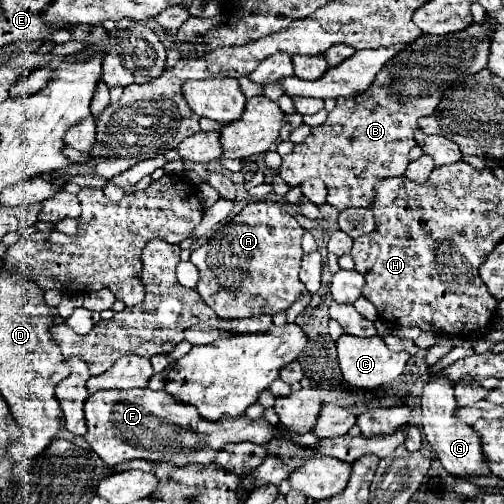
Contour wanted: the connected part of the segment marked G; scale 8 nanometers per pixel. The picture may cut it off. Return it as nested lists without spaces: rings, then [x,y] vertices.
[[[430,375],[428,383],[424,383],[424,393],[422,393],[422,399],[420,399],[420,407],[422,407],[422,429],[424,429],[426,441],[436,451],[442,467],[450,475],[466,479],[466,477],[490,473],[488,463],[484,461],[484,455],[482,455],[480,437],[476,435],[476,431],[470,425],[460,423],[458,417],[454,415],[454,411],[456,411],[454,385],[446,377]]]

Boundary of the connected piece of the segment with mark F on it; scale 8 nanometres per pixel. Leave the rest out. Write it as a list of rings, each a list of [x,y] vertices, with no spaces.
[[[148,387],[128,389],[128,391],[98,391],[98,393],[94,393],[86,399],[84,413],[86,413],[86,427],[88,427],[86,441],[106,465],[118,465],[118,463],[124,463],[124,461],[130,461],[130,459],[172,461],[174,465],[188,465],[188,463],[208,465],[208,463],[214,461],[216,453],[226,443],[250,441],[250,443],[266,445],[276,435],[276,425],[270,425],[264,417],[261,417],[258,421],[252,420],[246,415],[236,417],[236,419],[224,417],[222,421],[212,423],[212,421],[202,419],[192,405],[178,403],[166,391],[152,391]]]

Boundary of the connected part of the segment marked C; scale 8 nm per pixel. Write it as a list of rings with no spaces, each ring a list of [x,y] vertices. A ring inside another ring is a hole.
[[[342,335],[336,341],[336,347],[338,347],[338,363],[342,367],[342,375],[344,375],[346,383],[356,387],[356,389],[376,389],[384,383],[394,381],[396,377],[400,377],[404,373],[404,367],[410,359],[408,351],[400,351],[400,353],[390,351],[384,345],[382,337],[378,337],[378,335],[366,337],[366,339],[352,337],[352,335]]]

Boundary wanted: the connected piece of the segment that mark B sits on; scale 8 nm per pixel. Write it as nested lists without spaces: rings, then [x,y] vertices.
[[[470,25],[468,29],[448,35],[448,37],[432,37],[422,35],[408,45],[408,49],[400,51],[378,75],[376,81],[364,91],[364,99],[336,99],[334,111],[328,113],[326,121],[310,131],[310,135],[294,145],[290,155],[282,157],[280,177],[290,185],[296,187],[300,181],[318,177],[328,187],[328,205],[336,209],[348,207],[372,207],[376,197],[376,185],[380,179],[386,177],[400,177],[408,167],[408,153],[416,145],[414,131],[418,129],[418,119],[432,115],[440,97],[458,77],[474,75],[488,63],[488,47],[490,47],[490,25]]]

